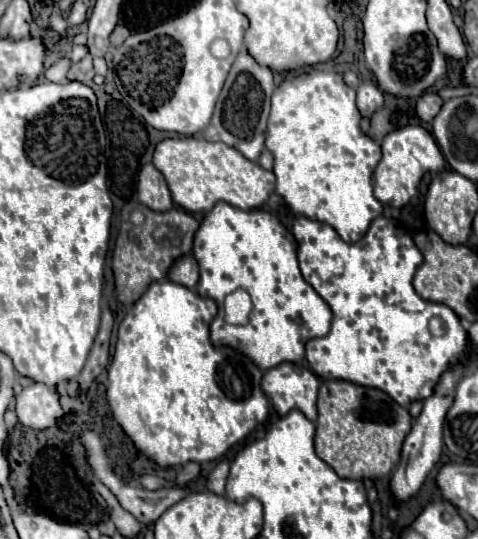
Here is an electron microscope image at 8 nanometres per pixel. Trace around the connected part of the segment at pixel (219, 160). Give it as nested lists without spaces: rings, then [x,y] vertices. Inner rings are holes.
[[[170,137],[156,145],[154,167],[164,175],[174,203],[190,213],[210,211],[218,201],[226,201],[238,209],[256,209],[274,191],[276,177],[258,163],[248,161],[240,151],[226,143],[210,143],[198,137]]]

